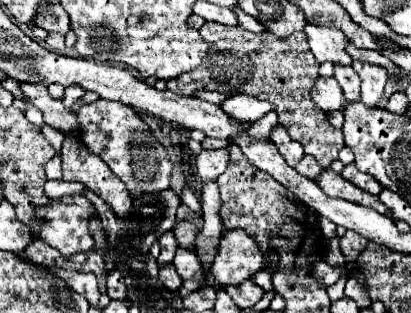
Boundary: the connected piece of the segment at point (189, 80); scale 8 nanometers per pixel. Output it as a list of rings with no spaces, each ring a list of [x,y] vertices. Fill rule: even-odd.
[[[206,23],[202,29],[202,39],[208,43],[208,53],[196,71],[188,71],[180,77],[168,79],[168,89],[184,97],[194,97],[200,91],[220,91],[228,95],[252,95],[256,99],[270,101],[280,117],[280,125],[286,127],[292,141],[302,143],[304,151],[326,169],[338,159],[344,145],[342,131],[328,123],[322,109],[316,109],[310,99],[310,89],[318,77],[318,61],[308,49],[304,31],[296,31],[284,39],[264,31],[250,33],[244,27],[228,27],[220,23]]]

